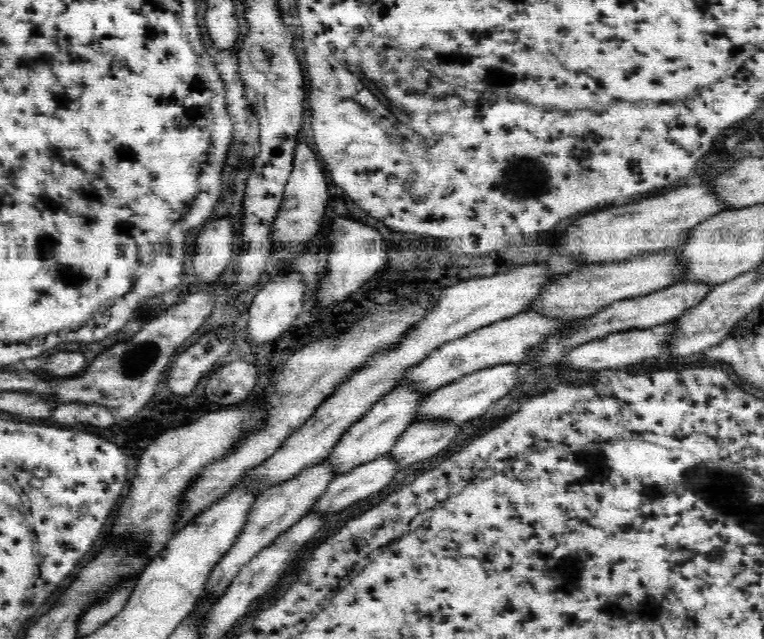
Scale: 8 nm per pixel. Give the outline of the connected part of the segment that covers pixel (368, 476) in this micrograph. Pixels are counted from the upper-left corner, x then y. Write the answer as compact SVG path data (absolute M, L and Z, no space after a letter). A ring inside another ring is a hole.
M388 452L372 462L352 468L346 474L335 475L324 494L319 496L313 510L326 519L332 514L338 514L354 502L380 492L384 486L388 486L398 470L399 466Z

